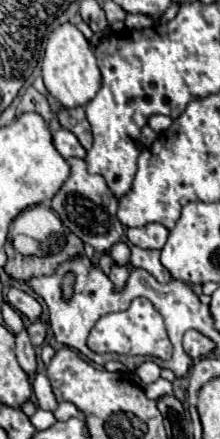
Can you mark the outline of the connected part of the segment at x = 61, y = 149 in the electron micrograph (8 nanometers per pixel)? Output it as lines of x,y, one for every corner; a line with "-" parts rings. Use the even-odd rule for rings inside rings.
56,129
54,133
52,133
52,141
54,141
54,147
58,149
58,153
62,155
62,157
80,157
80,159
84,159
84,155
86,155
86,151
84,151
84,147
78,143
78,139
76,139
76,135
74,133
70,133
68,129

